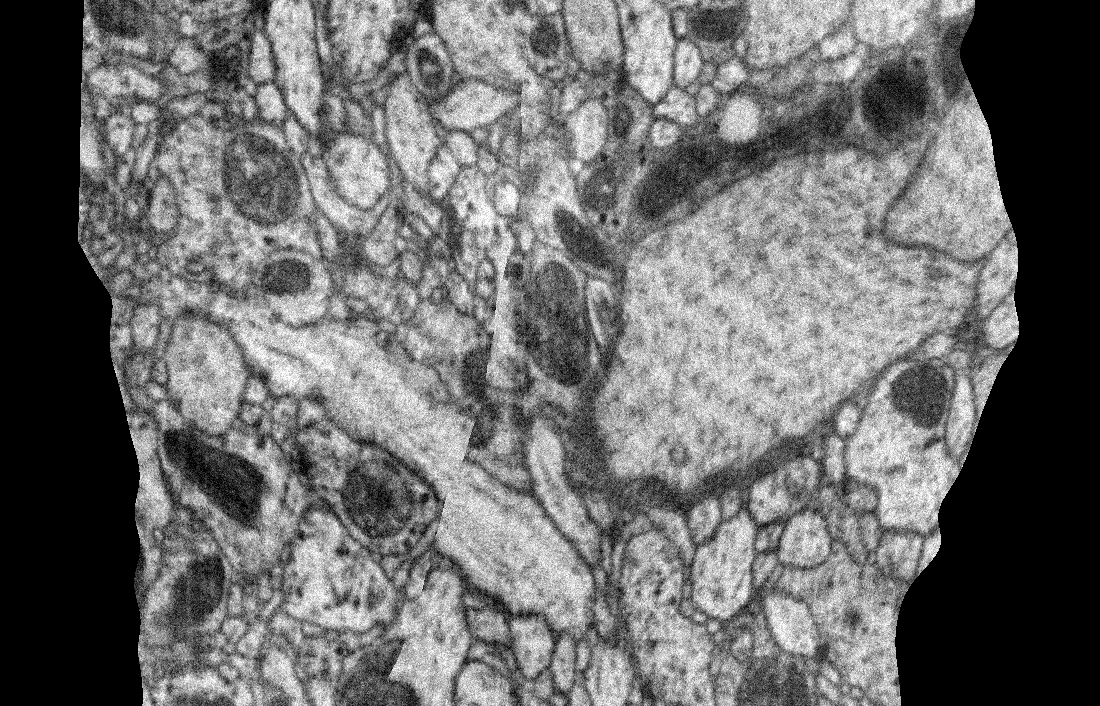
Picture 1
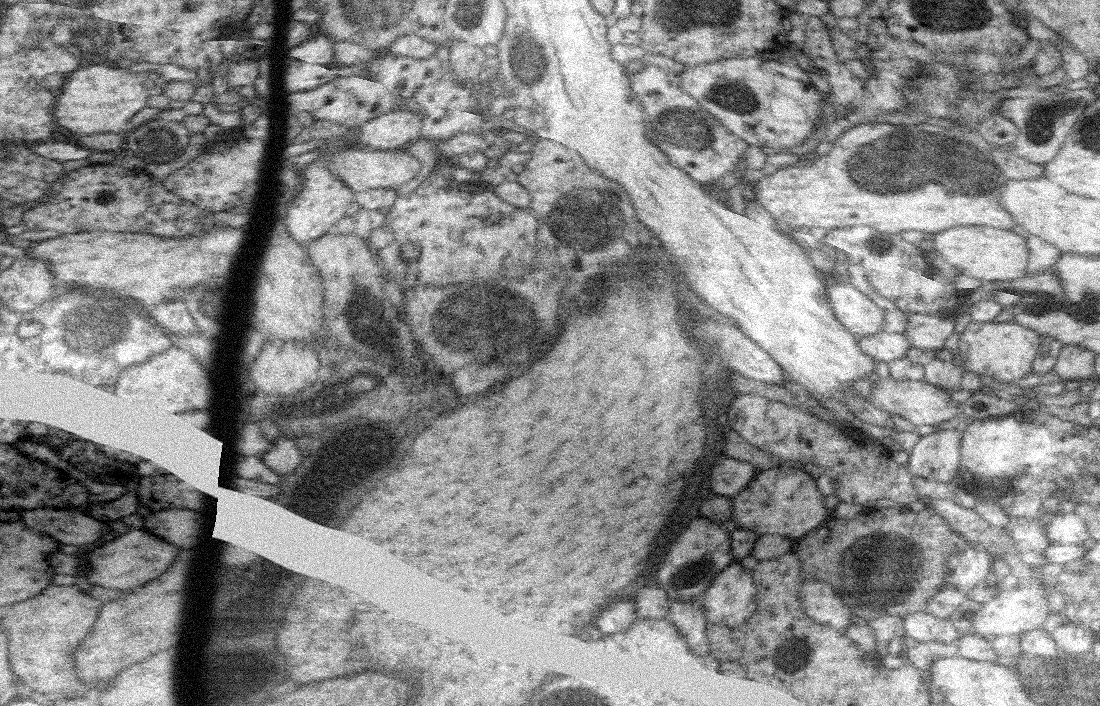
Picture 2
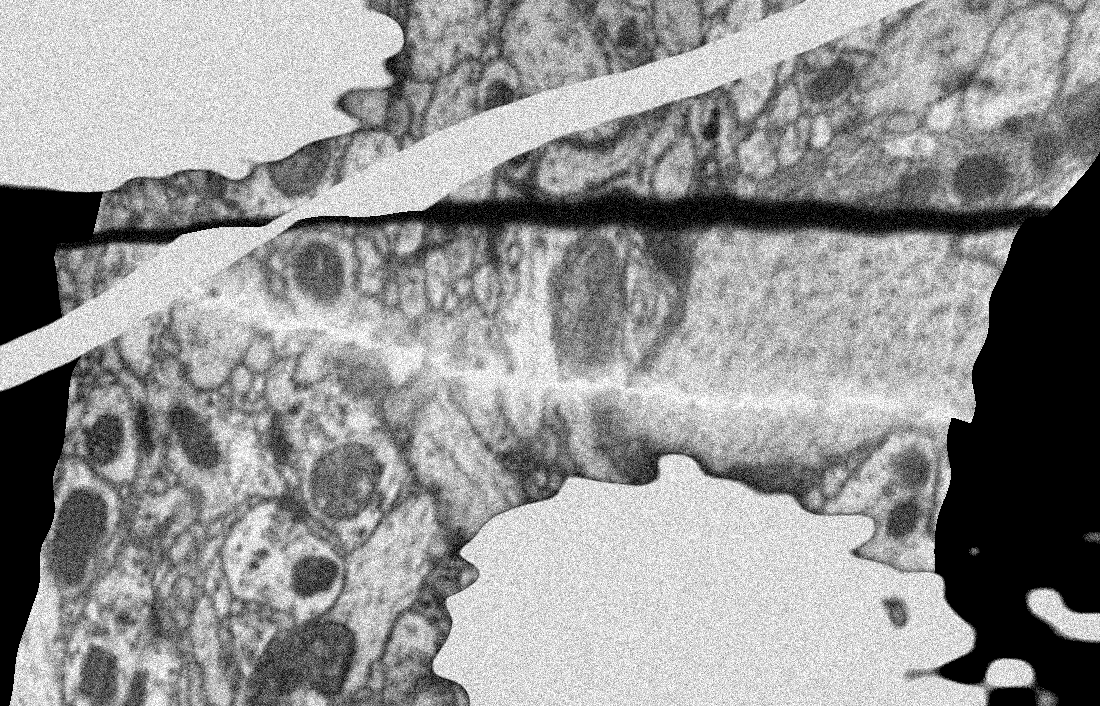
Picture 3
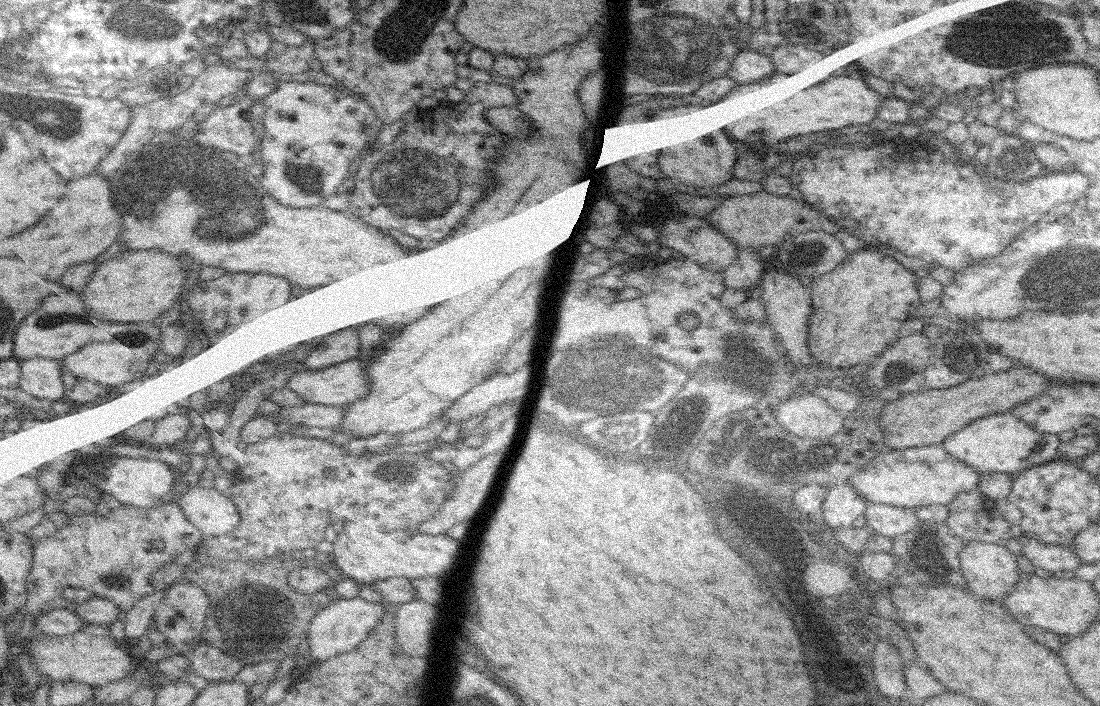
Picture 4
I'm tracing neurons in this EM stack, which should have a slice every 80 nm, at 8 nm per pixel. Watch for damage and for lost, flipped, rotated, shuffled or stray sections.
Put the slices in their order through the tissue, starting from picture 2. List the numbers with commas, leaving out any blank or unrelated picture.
2, 1, 4, 3

